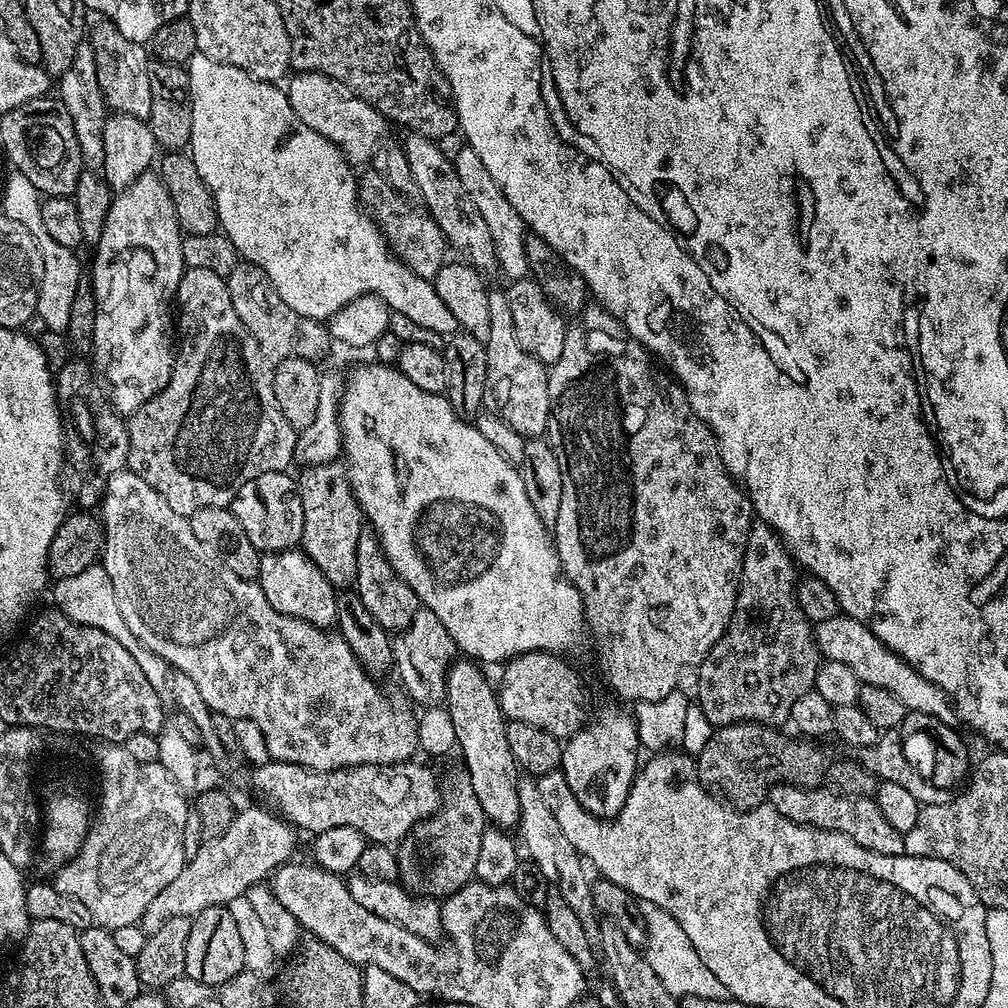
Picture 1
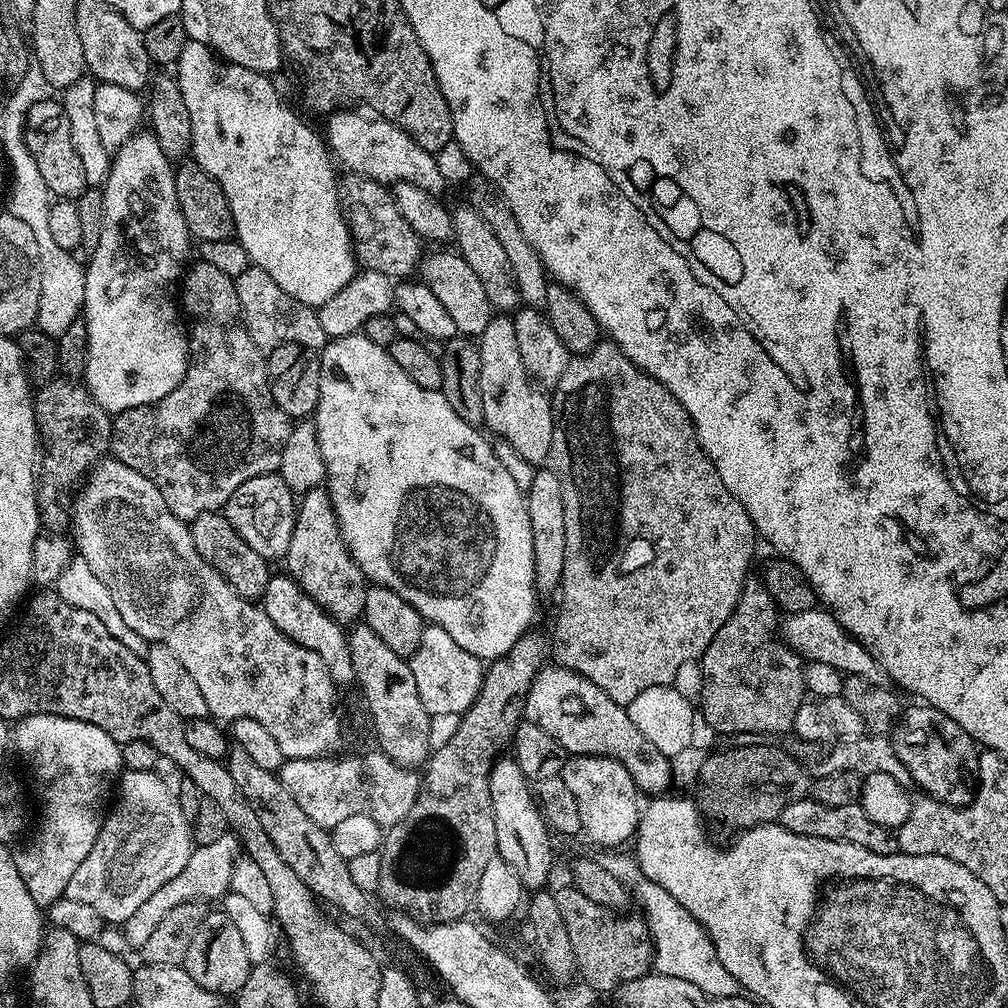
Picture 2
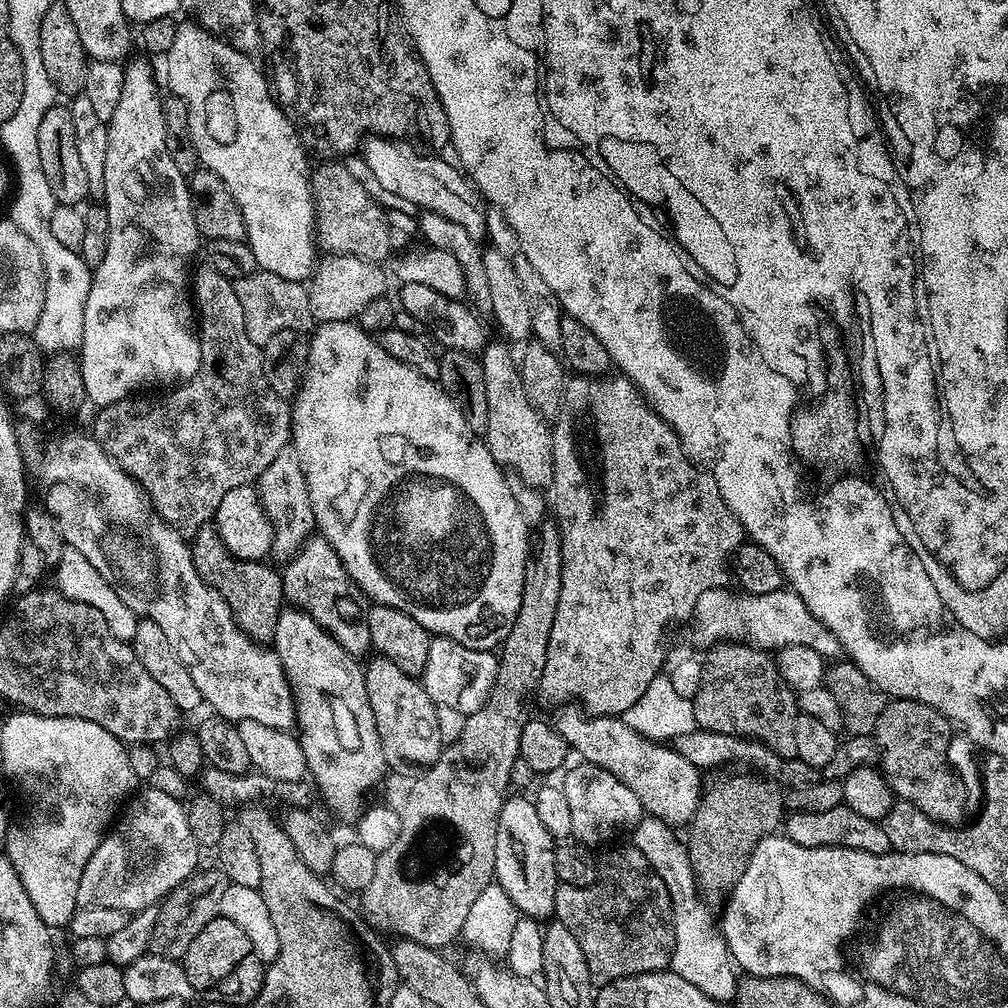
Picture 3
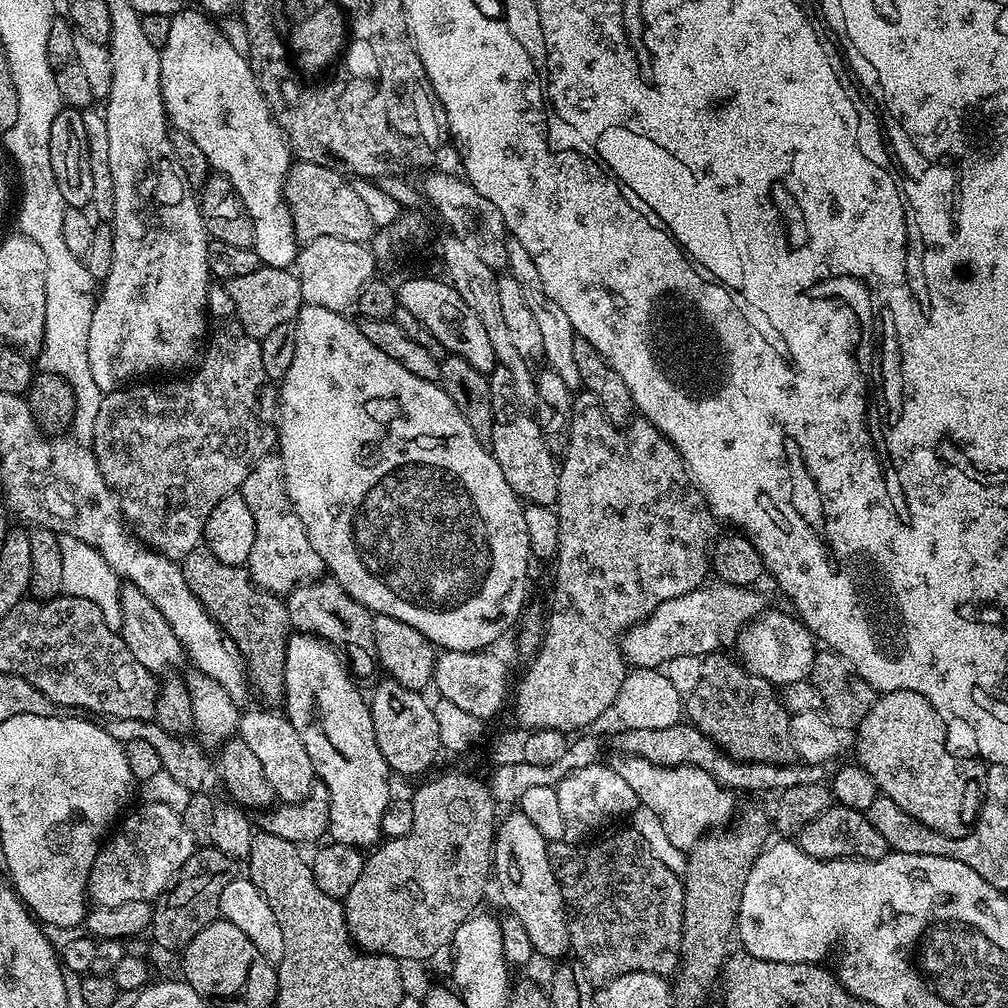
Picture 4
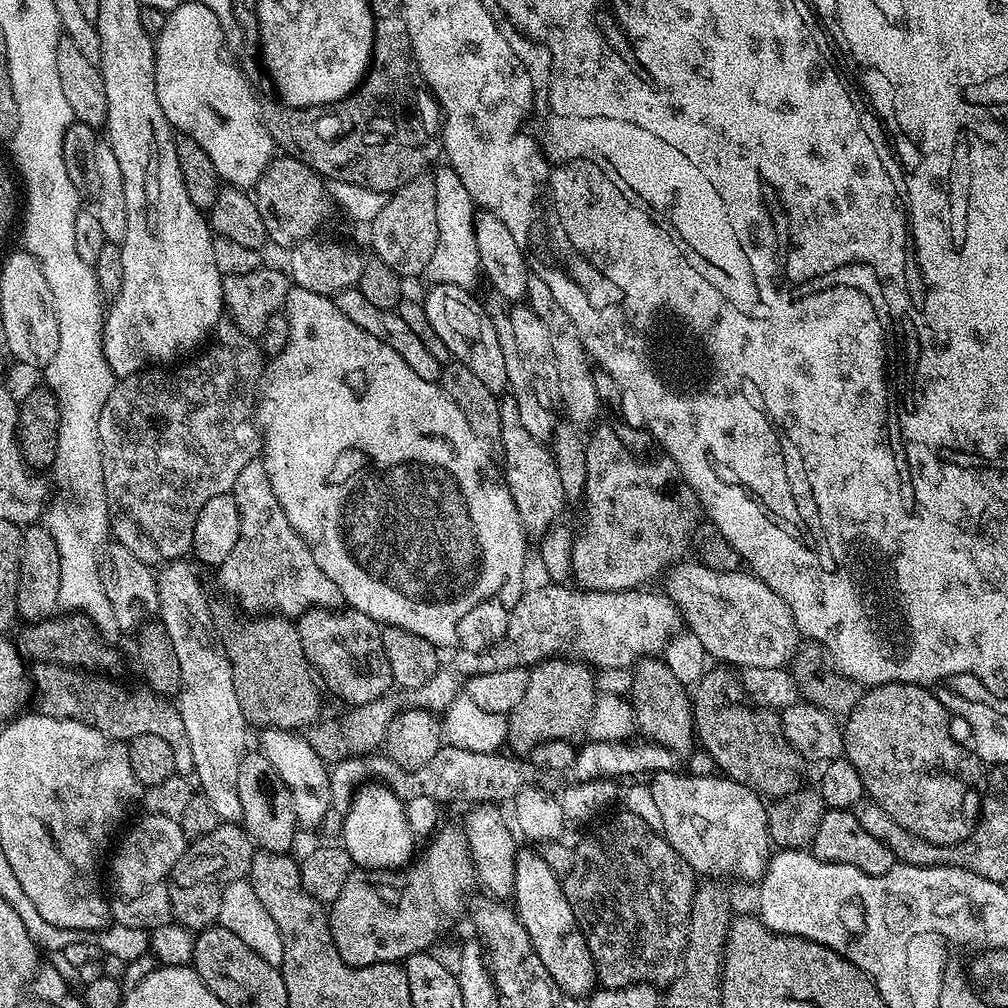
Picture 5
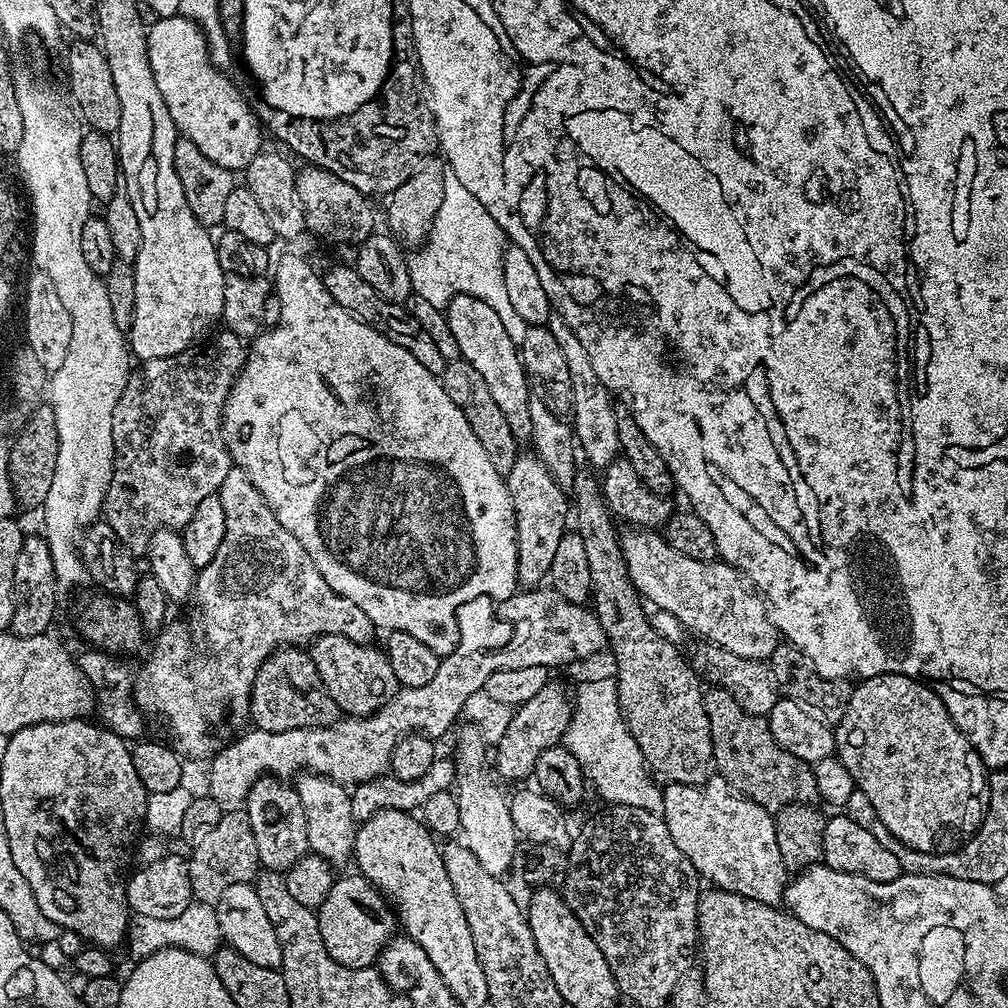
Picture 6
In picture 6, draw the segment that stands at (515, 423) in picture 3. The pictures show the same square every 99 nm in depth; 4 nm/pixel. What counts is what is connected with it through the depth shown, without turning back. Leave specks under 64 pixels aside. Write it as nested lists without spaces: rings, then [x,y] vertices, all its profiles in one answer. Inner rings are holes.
[[[535,454],[517,455],[514,470],[506,478],[508,492],[512,495],[512,505],[516,515],[516,545],[518,546],[519,587],[531,590],[545,583],[550,566],[554,566],[554,553],[558,542],[570,528],[570,496],[565,489],[554,482],[550,470]]]

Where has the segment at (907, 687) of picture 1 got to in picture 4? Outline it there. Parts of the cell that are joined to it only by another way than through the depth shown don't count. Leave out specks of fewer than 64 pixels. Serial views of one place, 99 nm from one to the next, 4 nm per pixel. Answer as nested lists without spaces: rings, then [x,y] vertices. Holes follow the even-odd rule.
[[[723,582],[713,588],[701,586],[690,594],[662,602],[645,620],[629,628],[620,641],[624,659],[632,668],[657,668],[674,658],[694,655],[701,658],[719,653],[727,644],[735,645],[745,627],[765,611],[766,604],[752,588],[739,588]]]

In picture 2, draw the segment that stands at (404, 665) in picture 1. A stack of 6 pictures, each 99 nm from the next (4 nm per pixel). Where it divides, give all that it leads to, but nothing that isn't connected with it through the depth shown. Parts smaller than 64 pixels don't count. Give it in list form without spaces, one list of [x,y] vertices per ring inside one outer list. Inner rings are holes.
[[[428,624],[422,634],[418,650],[410,657],[414,682],[418,686],[418,698],[426,706],[429,716],[458,714],[463,716],[469,706],[478,698],[484,685],[485,665],[470,650],[462,650],[446,630],[437,624]]]

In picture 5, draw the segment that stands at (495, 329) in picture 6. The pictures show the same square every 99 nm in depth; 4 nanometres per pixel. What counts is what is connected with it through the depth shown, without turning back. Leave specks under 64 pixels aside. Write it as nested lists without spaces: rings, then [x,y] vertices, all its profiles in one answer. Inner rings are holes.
[[[456,284],[431,285],[422,303],[426,310],[426,318],[430,318],[430,326],[450,350],[452,360],[470,366],[478,379],[489,388],[491,392],[500,394],[508,387],[506,376],[506,358],[502,358],[502,346],[498,342],[498,330],[494,330],[494,322],[487,311],[475,300],[469,289],[460,288]]]

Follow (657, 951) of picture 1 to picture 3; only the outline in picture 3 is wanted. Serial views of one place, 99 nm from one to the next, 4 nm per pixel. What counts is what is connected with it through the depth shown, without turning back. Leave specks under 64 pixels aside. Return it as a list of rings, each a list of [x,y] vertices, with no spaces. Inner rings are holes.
[[[645,815],[631,833],[631,843],[641,854],[647,856],[652,869],[659,874],[662,882],[668,887],[668,897],[672,903],[672,929],[674,930],[674,946],[672,947],[671,971],[686,978],[715,1000],[732,1002],[736,999],[736,991],[740,985],[738,969],[732,959],[724,934],[717,921],[712,920],[712,912],[707,908],[705,897],[698,891],[696,876],[688,861],[685,845],[676,841],[671,827],[654,816]]]

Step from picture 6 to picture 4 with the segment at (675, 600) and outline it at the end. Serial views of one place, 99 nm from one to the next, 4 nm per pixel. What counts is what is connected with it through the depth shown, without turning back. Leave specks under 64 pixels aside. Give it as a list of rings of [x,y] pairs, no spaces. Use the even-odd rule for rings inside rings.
[[[765,610],[740,633],[739,648],[738,659],[745,668],[766,678],[772,684],[783,686],[811,677],[818,641],[812,631],[795,615],[787,616],[784,612]]]

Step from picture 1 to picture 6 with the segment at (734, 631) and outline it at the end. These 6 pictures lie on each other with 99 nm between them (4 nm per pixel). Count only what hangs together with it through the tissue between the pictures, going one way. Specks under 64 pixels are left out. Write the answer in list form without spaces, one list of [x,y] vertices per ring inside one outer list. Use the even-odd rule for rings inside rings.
[[[709,687],[704,694],[706,718],[710,718],[712,760],[719,779],[735,791],[758,802],[758,806],[775,814],[791,804],[811,804],[818,797],[812,765],[794,758],[790,750],[782,750],[770,734],[770,726],[763,716],[750,714],[738,706],[735,698],[724,688]]]

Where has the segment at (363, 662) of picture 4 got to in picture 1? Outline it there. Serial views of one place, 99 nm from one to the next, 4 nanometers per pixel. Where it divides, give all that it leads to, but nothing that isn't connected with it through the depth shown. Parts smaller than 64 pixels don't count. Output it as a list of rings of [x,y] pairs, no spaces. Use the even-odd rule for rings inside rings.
[[[343,463],[319,464],[313,468],[305,467],[303,471],[304,473],[298,476],[302,498],[302,522],[304,523],[299,547],[308,555],[310,562],[314,562],[314,566],[318,566],[322,574],[326,574],[333,588],[347,589],[356,579],[356,547],[362,531],[360,503],[356,501],[356,495],[352,493],[348,473]]]

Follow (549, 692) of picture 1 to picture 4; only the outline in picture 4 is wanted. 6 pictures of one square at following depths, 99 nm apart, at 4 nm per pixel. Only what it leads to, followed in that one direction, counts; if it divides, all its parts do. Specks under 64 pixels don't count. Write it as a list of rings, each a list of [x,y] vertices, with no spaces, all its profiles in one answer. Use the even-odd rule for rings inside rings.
[[[623,754],[615,758],[617,760],[611,761],[610,766],[622,774],[622,778],[626,778],[637,801],[658,814],[658,822],[662,822],[662,830],[666,830],[666,838],[673,849],[692,849],[709,832],[723,829],[737,815],[737,797],[729,789],[723,788],[706,770],[698,770],[694,766],[667,768],[646,758]]]

